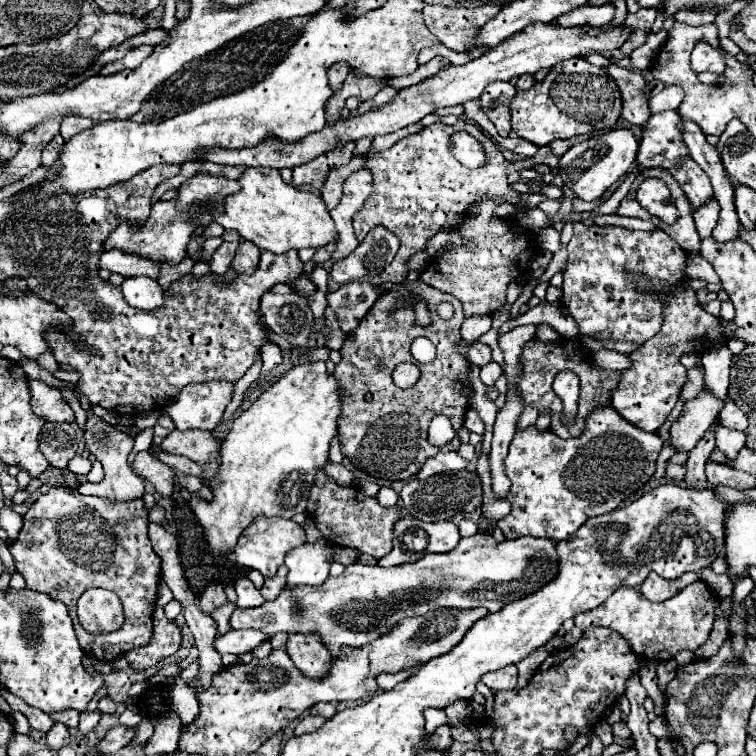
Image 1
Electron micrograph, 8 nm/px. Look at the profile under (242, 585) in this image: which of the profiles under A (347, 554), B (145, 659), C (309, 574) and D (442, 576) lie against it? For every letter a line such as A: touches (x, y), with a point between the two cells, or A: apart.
A: apart
B: apart
C: apart
D: touches (251, 607)

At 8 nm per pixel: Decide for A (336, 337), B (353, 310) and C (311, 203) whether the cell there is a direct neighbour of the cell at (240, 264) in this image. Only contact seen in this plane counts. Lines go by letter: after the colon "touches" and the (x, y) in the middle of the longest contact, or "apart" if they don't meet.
A: apart
B: apart
C: touches (254, 244)

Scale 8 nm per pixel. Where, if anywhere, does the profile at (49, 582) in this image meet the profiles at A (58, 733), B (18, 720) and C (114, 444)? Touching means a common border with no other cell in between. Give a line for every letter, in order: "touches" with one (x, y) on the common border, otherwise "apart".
A: apart
B: apart
C: touches (106, 498)

